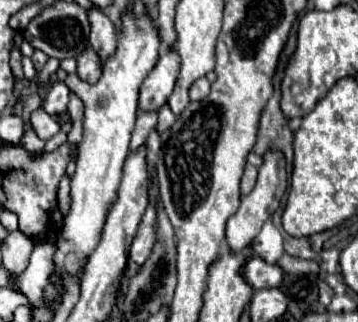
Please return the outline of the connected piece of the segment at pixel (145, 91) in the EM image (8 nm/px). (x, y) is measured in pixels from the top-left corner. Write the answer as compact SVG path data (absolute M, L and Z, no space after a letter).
M176 48L164 50L152 72L142 82L140 100L138 100L140 108L146 112L162 108L174 90L178 72L180 72L180 54L176 52Z

